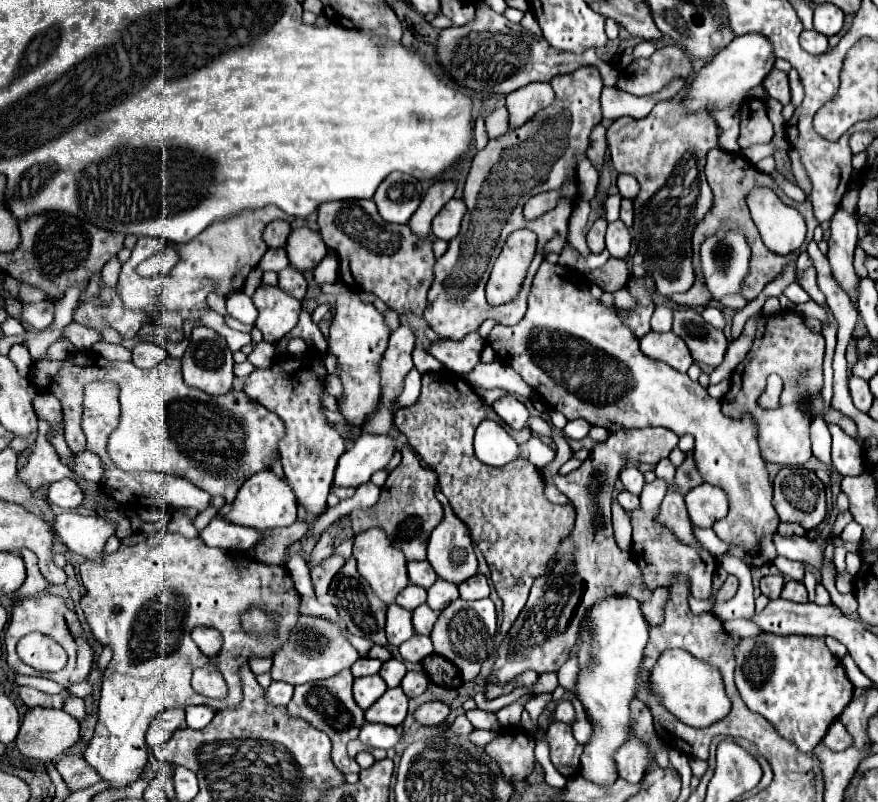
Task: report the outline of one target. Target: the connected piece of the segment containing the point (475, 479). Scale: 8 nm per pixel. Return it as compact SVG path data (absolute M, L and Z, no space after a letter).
M439 370L423 374L421 394L415 404L407 408L395 410L395 426L409 438L409 446L439 474L439 490L447 496L455 514L469 526L471 538L477 548L483 552L489 568L491 568L491 582L503 600L503 622L501 632L507 634L519 612L523 610L529 588L535 578L543 576L549 564L557 556L557 546L561 538L569 536L575 524L575 508L573 504L553 504L545 498L545 482L541 472L527 460L509 462L505 468L493 468L477 460L473 452L473 434L481 420L494 420L501 424L505 430L515 438L518 444L523 444L533 436L530 430L517 431L503 423L501 418L493 412L491 406L483 404L481 398L475 394L473 386L451 370Z

